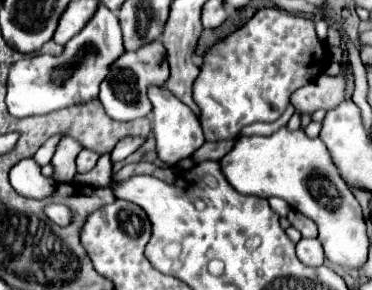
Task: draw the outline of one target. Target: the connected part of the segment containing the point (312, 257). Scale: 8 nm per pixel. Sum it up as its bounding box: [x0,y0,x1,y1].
[296,238,324,268]

